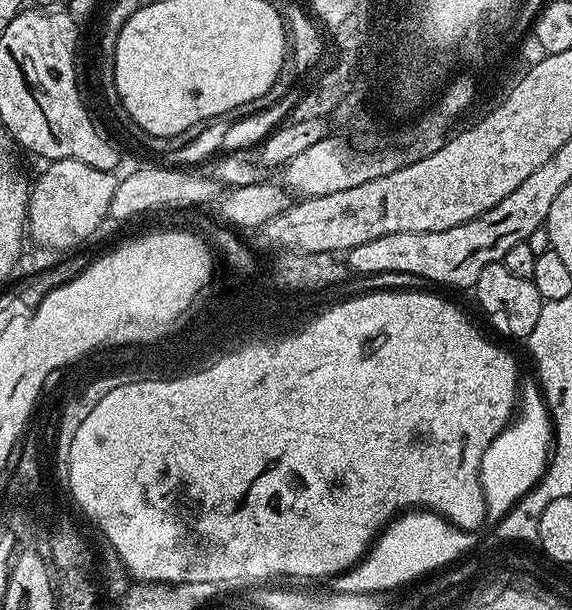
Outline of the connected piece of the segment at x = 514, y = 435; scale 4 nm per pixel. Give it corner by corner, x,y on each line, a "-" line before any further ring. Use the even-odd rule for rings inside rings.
529,372
520,377
516,413
482,455
479,481
485,498
488,523
498,524
524,494
543,477
554,447
554,424
544,402
538,377

